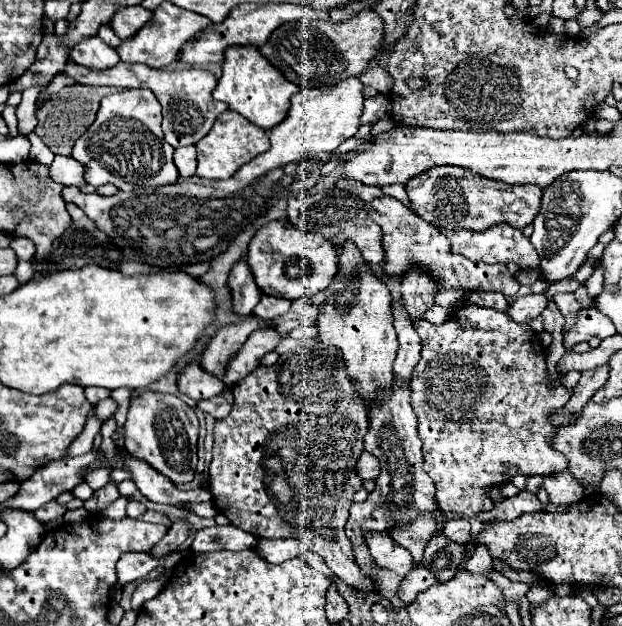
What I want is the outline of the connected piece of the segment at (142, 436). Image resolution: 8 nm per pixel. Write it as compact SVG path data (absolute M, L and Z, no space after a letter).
M145 391L137 399L133 399L133 403L129 407L127 423L125 423L125 447L127 447L129 455L149 463L155 471L159 471L165 477L169 477L175 485L191 483L193 477L195 477L195 467L197 467L197 435L199 435L197 415L195 415L195 421L189 419L189 407L175 395Z

